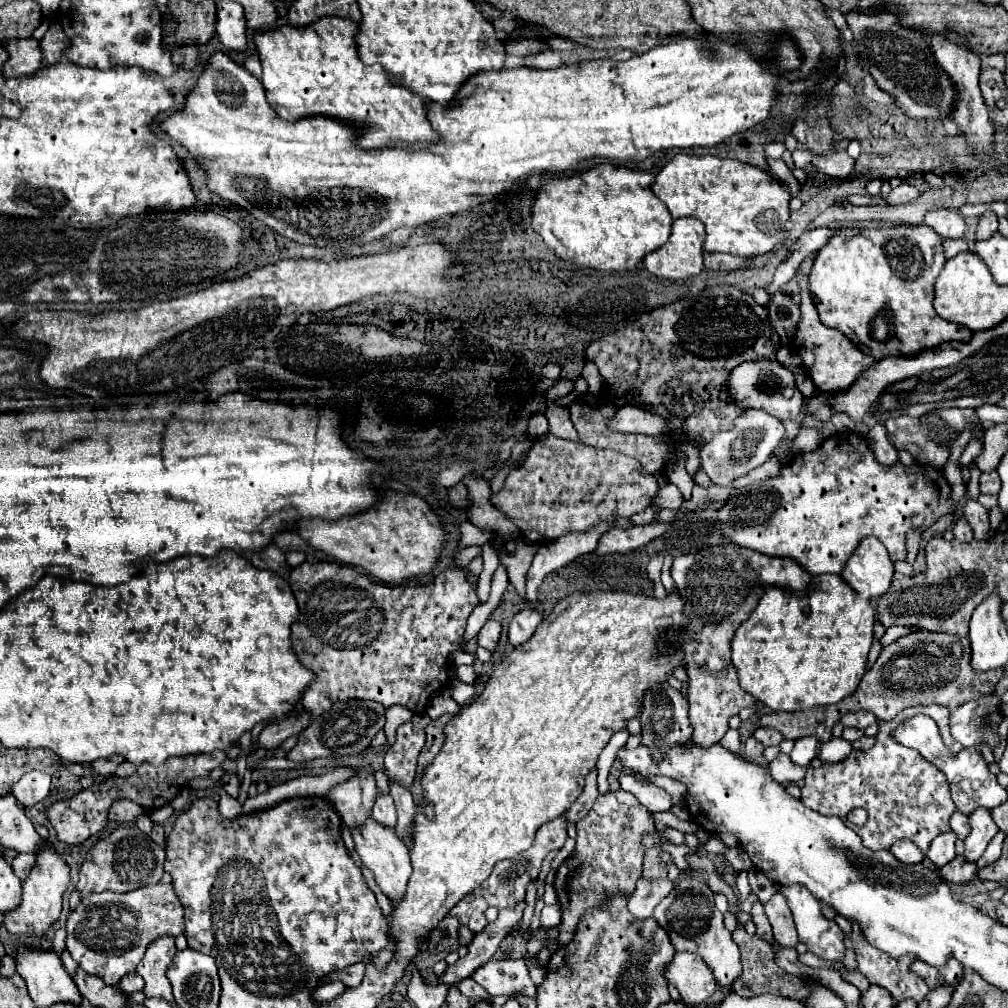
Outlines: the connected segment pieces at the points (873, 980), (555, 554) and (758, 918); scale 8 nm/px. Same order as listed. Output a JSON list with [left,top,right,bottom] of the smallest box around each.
[[852,926,930,1004],[526,522,612,603],[750,900,772,942]]

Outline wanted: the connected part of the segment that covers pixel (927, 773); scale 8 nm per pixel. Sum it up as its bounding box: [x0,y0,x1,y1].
[802,704,964,854]

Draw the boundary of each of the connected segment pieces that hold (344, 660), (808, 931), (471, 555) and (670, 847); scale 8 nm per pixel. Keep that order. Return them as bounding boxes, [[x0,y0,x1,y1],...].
[[290,562,480,718],[778,886,846,962],[455,546,482,568],[660,842,690,870]]

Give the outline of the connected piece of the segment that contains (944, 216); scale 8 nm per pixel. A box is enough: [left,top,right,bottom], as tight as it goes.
[924,210,966,238]

